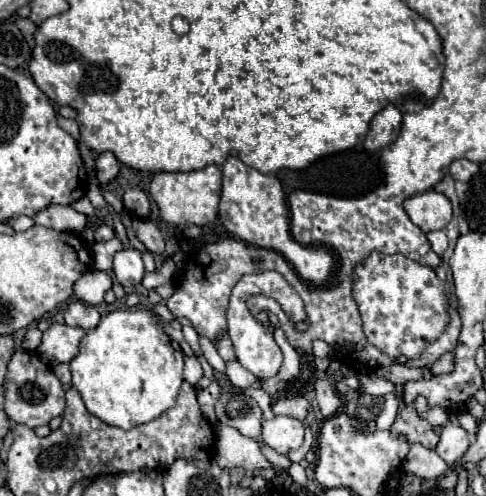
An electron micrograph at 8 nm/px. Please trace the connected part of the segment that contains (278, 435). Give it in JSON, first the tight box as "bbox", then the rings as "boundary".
{"bbox":[260,415,304,455],"boundary":[[[278,415],[272,421],[264,421],[262,425],[262,435],[260,441],[274,451],[286,455],[288,451],[294,451],[302,445],[304,441],[304,427],[300,421],[292,417]]]}

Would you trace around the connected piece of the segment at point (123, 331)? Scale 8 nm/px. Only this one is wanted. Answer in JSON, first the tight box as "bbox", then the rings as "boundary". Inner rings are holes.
{"bbox":[70,311,182,429],"boundary":[[[110,311],[82,337],[80,351],[70,361],[72,385],[94,417],[120,429],[132,429],[160,417],[176,403],[182,361],[180,345],[164,333],[150,311]]]}

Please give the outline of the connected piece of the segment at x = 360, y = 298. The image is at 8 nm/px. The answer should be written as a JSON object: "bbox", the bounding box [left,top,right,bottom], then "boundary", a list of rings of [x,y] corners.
{"bbox":[352,251,452,365],"boundary":[[[372,251],[366,259],[356,263],[352,273],[352,297],[358,305],[368,343],[400,365],[418,359],[426,345],[440,339],[450,325],[448,307],[452,305],[452,297],[448,279],[444,279],[438,269],[412,261],[402,253],[384,255]]]}

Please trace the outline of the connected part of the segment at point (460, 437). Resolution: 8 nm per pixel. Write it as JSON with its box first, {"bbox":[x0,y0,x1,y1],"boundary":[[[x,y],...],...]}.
{"bbox":[436,423,470,465],"boundary":[[[448,423],[442,429],[442,435],[440,435],[440,443],[436,447],[436,453],[448,465],[452,465],[456,459],[460,459],[468,451],[468,445],[470,445],[468,431],[464,427],[460,427],[458,423]]]}

